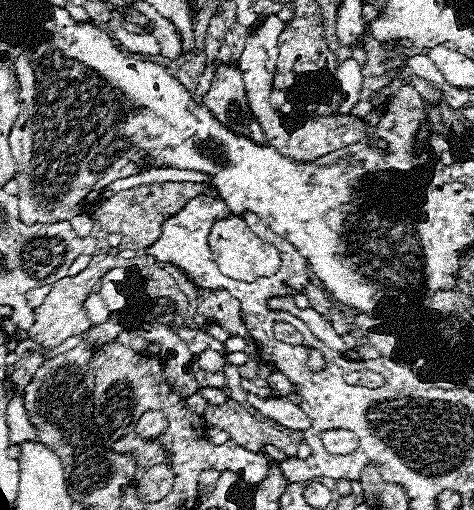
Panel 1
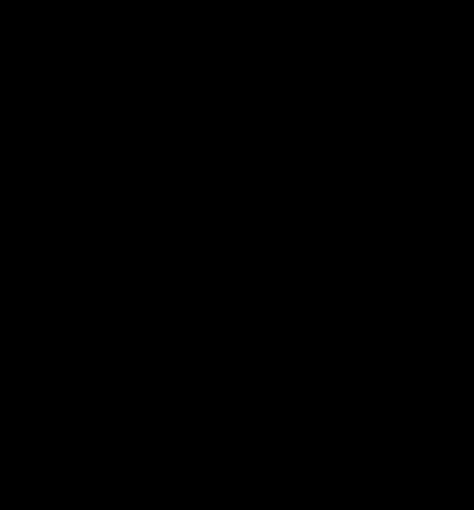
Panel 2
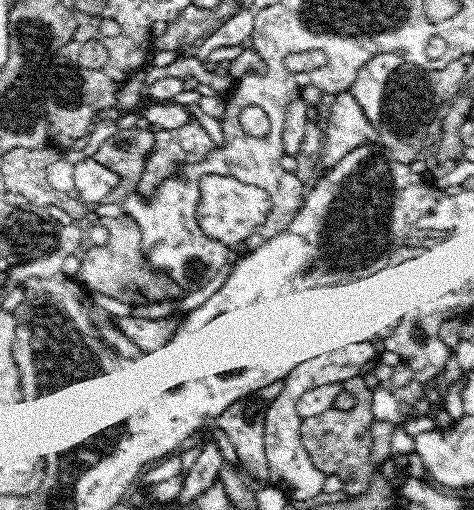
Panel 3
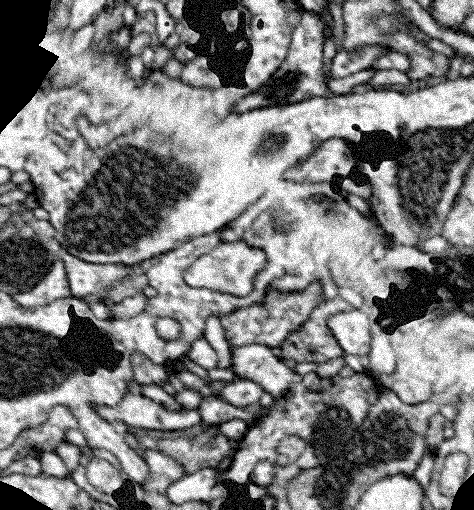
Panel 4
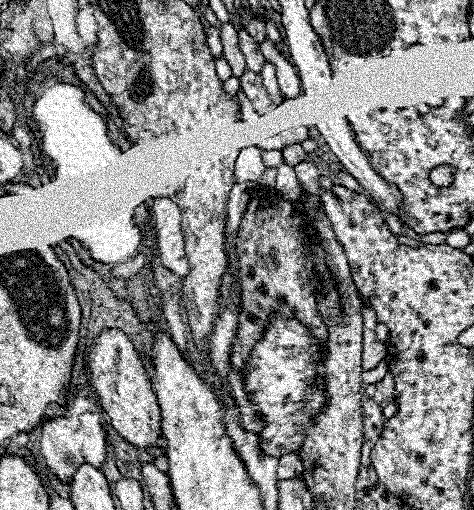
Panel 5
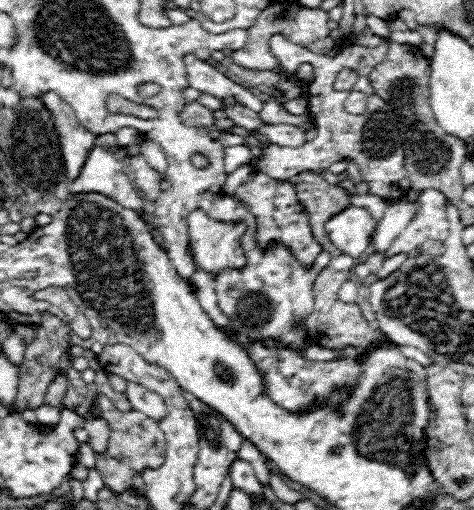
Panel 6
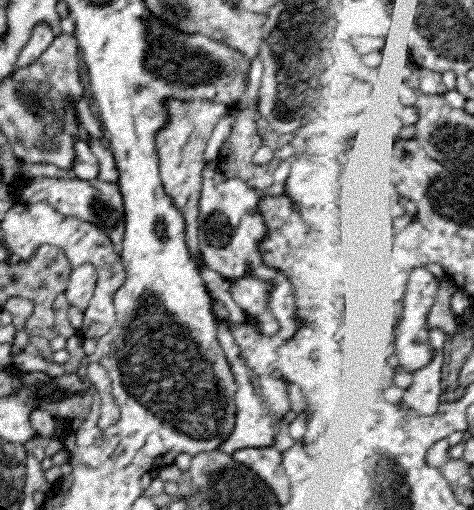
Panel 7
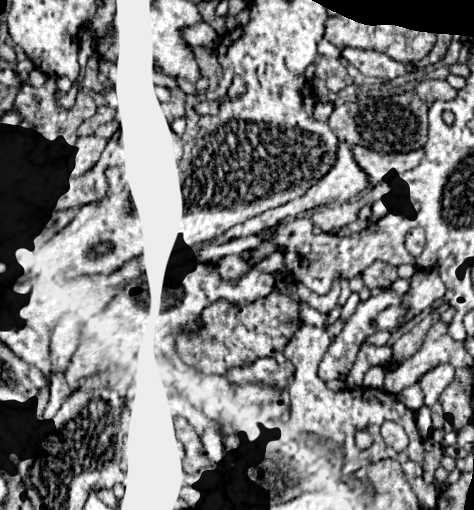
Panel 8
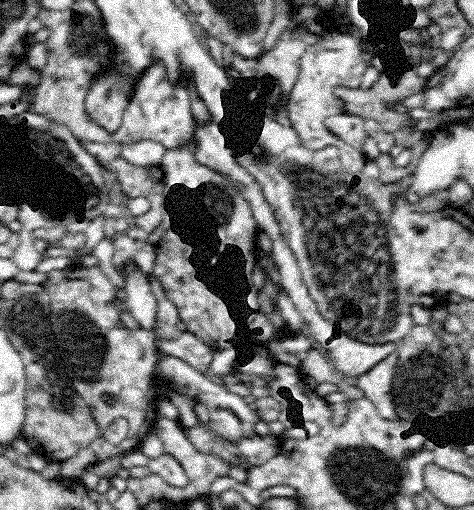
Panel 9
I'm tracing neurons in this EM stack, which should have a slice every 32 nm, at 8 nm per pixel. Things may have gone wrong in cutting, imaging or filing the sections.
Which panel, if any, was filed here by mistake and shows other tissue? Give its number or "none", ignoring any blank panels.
5

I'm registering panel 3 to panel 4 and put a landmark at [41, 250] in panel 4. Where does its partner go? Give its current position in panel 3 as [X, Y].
[397, 130]

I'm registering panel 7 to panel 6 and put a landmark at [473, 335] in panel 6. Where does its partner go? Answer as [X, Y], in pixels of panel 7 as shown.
[308, 25]

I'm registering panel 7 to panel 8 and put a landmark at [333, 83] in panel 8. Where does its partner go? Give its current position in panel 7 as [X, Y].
[170, 485]

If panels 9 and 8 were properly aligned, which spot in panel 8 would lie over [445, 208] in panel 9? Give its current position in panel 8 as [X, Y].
[218, 53]

